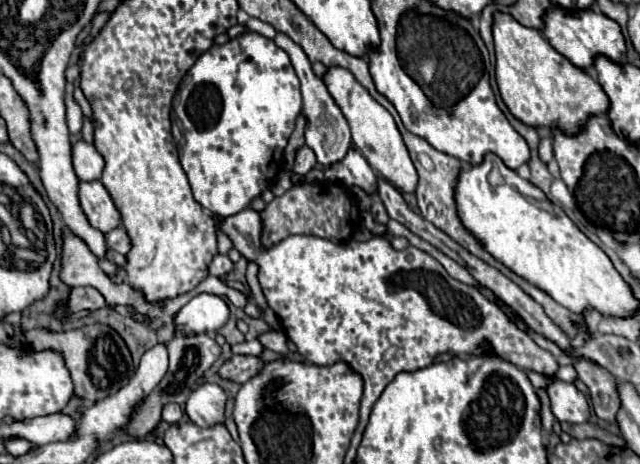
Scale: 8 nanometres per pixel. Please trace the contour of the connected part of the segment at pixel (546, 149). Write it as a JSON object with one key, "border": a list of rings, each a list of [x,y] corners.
{"border":[[[543,137],[539,143],[539,157],[543,159],[543,163],[549,163],[553,159],[553,141],[551,137]]]}

